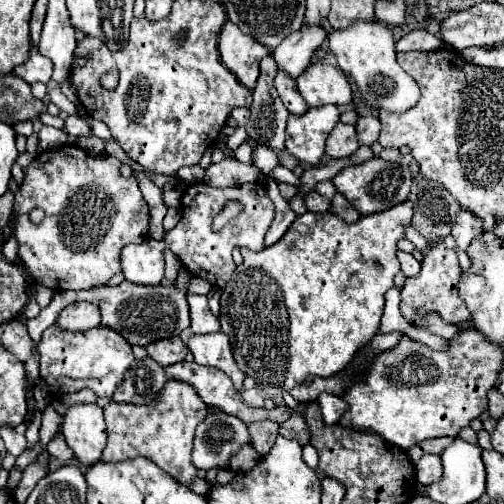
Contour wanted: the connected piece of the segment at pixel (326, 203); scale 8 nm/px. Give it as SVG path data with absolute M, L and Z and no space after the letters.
M308 192L306 194L306 208L310 210L310 212L328 212L328 208L330 208L330 200L326 200L324 196L320 196L318 192Z

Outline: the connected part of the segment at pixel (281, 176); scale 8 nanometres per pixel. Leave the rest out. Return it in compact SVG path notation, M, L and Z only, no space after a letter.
M278 166L278 168L272 172L272 178L278 180L278 182L286 182L286 184L300 184L300 178L298 178L292 170L288 170L288 168L284 168L284 166Z

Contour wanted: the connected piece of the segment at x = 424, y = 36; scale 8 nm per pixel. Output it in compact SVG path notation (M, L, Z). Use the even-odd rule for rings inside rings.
M412 30L410 34L406 34L404 38L400 38L396 42L396 50L438 50L442 46L442 40L438 40L434 34L426 32L426 30Z

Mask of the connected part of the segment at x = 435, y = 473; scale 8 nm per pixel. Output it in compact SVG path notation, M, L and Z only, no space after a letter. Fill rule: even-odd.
M424 454L416 462L416 480L420 484L432 484L442 476L442 460L436 454Z

